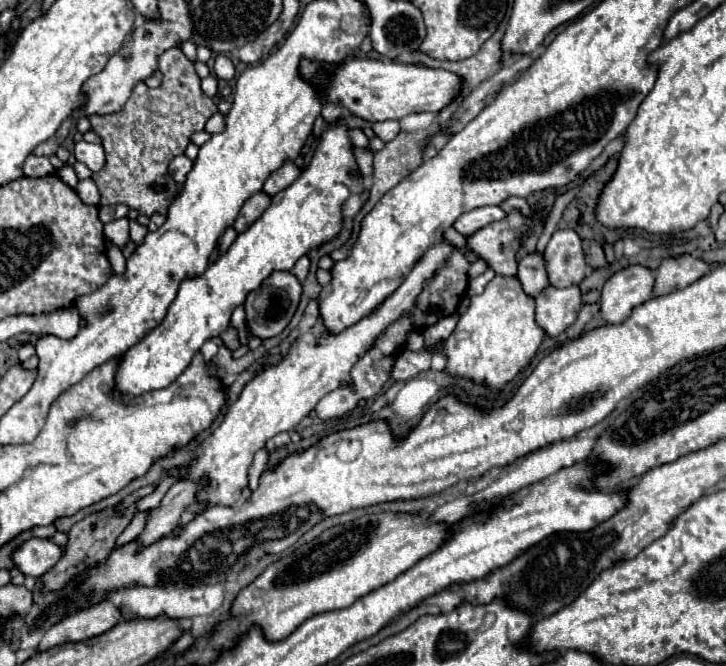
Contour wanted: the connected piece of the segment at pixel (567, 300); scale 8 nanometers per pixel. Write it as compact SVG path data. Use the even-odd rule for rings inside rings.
M548 285L542 293L536 295L536 321L540 327L544 327L546 335L556 337L574 323L580 305L582 293L578 285L562 289Z

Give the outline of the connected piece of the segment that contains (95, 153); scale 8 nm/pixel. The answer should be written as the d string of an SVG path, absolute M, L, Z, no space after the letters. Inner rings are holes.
M78 141L74 147L74 157L84 163L92 172L98 172L106 163L106 153L100 143Z

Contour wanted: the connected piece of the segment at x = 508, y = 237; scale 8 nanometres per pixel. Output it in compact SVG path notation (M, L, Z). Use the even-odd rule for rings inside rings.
M540 207L536 213L532 215L522 215L518 209L512 209L506 213L504 219L488 223L486 227L474 231L472 235L466 237L466 249L472 251L478 259L482 259L490 269L494 269L500 275L516 275L516 253L522 247L522 241L532 233L532 229L536 225L540 225L542 221L546 221L546 217L550 215L548 207Z

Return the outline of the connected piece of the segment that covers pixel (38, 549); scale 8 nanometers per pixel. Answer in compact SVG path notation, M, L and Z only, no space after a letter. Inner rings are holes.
M28 539L12 553L12 559L24 575L38 579L48 573L62 555L64 547L56 545L52 539Z

